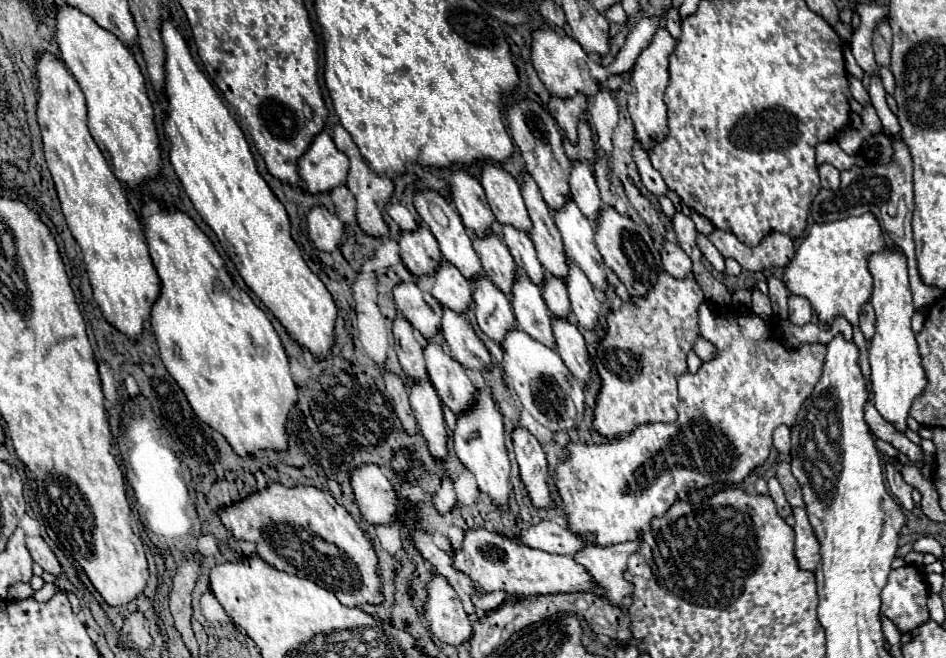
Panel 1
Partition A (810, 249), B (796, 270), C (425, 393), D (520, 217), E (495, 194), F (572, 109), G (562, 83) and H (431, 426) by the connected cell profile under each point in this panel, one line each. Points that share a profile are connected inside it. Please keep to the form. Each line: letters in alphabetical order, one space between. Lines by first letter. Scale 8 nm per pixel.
A B
C H
D E
F
G

